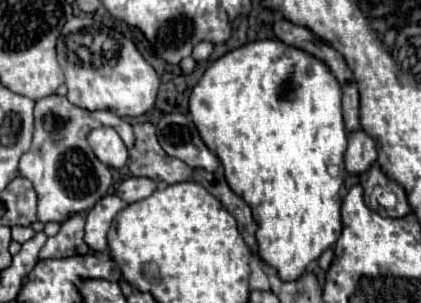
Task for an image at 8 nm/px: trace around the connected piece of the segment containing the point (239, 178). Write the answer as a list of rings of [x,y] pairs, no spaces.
[[[273,39],[253,41],[249,45],[243,45],[231,53],[223,55],[205,71],[205,75],[199,79],[199,83],[193,87],[193,91],[189,95],[189,113],[193,117],[193,123],[197,125],[201,139],[205,141],[207,149],[219,157],[221,165],[225,169],[227,185],[251,207],[253,221],[257,223],[255,239],[257,239],[257,247],[259,247],[259,259],[263,263],[267,263],[269,267],[273,267],[281,281],[297,281],[307,271],[311,261],[317,261],[323,251],[327,251],[335,245],[335,241],[339,239],[341,229],[343,229],[341,211],[339,211],[339,205],[341,205],[339,191],[341,191],[343,177],[345,177],[343,155],[347,149],[347,133],[345,133],[345,123],[343,123],[343,115],[341,115],[341,89],[339,89],[335,77],[329,73],[329,69],[325,69],[325,63],[317,61],[315,57],[309,57],[309,53],[301,53],[301,49],[293,49],[293,47],[285,45],[283,41],[273,41]]]

